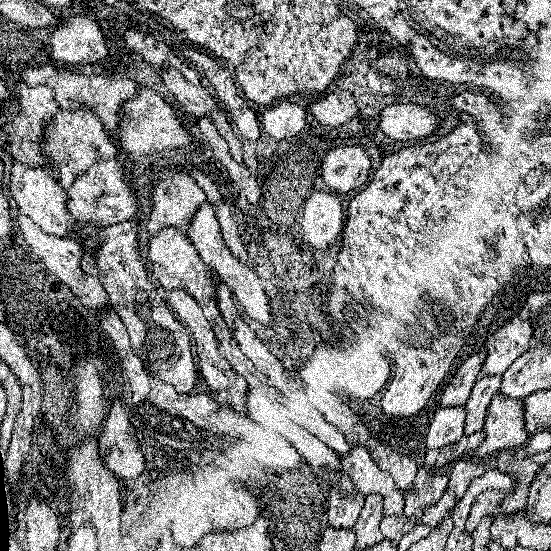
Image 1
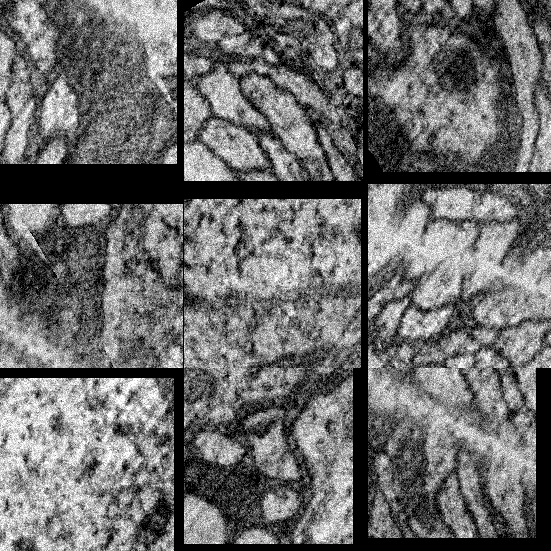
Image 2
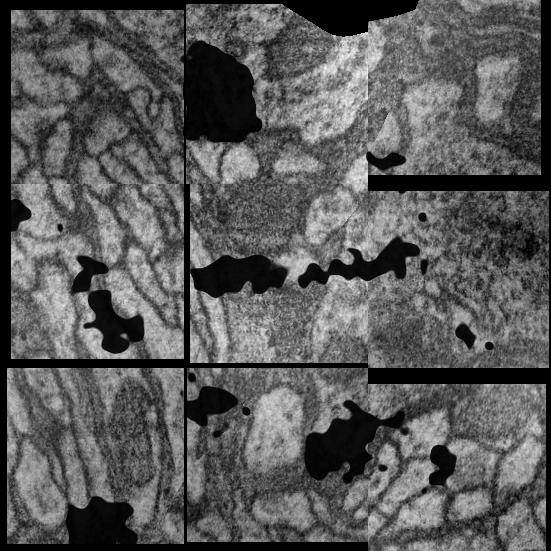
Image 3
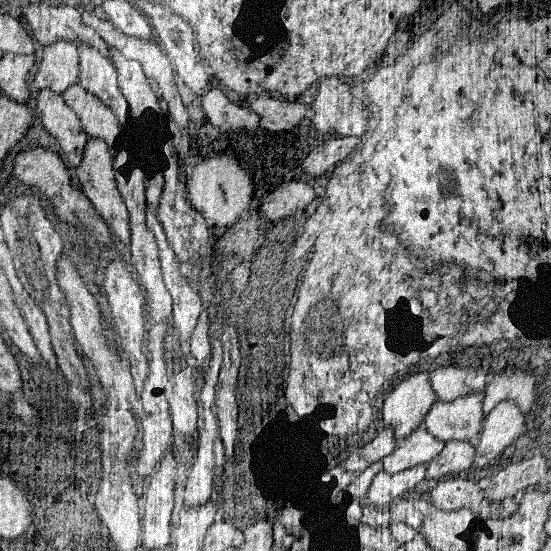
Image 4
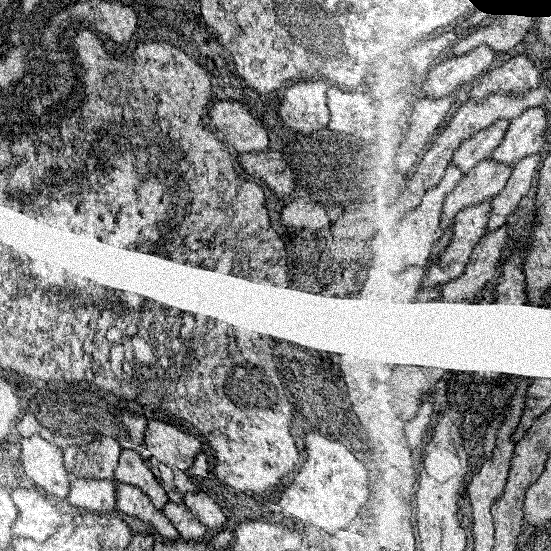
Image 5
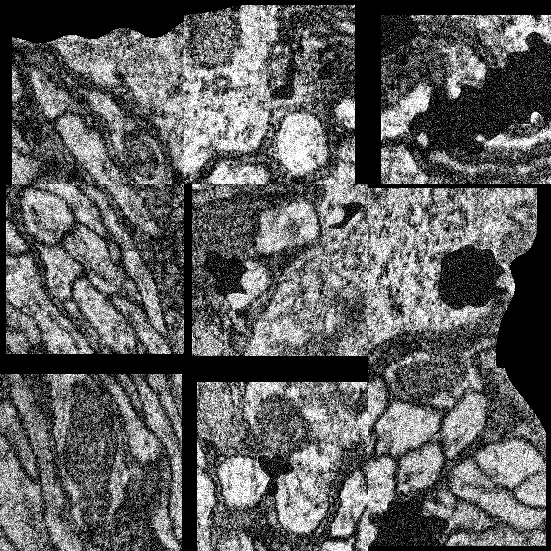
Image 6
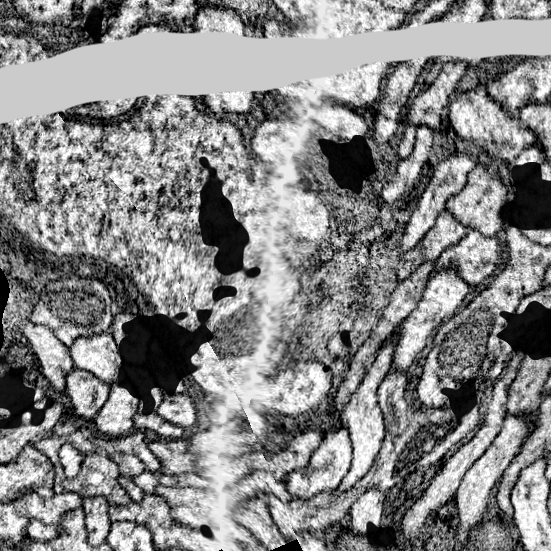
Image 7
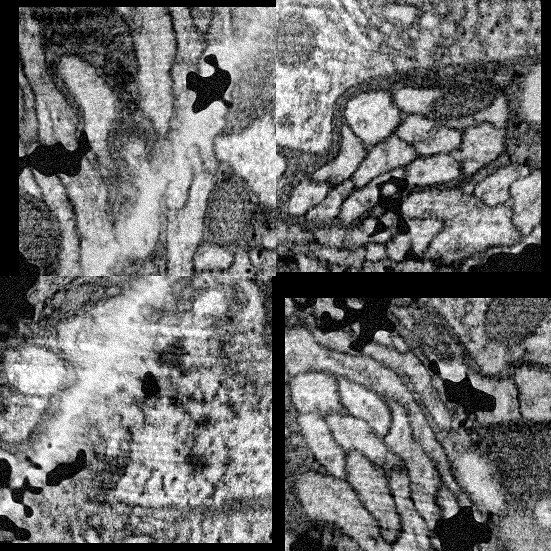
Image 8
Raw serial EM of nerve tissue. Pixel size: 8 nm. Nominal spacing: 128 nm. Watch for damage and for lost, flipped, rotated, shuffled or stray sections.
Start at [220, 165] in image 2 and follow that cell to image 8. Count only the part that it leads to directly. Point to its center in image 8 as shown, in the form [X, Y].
[332, 456]

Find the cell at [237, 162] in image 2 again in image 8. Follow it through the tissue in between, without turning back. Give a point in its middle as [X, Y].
[352, 433]

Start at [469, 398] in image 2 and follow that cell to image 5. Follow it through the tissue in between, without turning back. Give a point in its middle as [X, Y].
[468, 229]

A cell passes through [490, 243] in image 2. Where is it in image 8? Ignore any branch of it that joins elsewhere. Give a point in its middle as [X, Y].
[484, 142]

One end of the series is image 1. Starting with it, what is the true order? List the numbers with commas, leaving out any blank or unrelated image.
1, 7, 6, 3, 5, 8, 4, 2

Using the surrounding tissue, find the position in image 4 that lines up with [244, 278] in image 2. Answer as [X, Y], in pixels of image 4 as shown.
[467, 267]

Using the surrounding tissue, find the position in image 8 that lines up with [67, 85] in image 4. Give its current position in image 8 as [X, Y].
[303, 392]

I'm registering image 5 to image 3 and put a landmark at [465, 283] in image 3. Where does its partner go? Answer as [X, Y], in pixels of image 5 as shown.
[119, 310]

